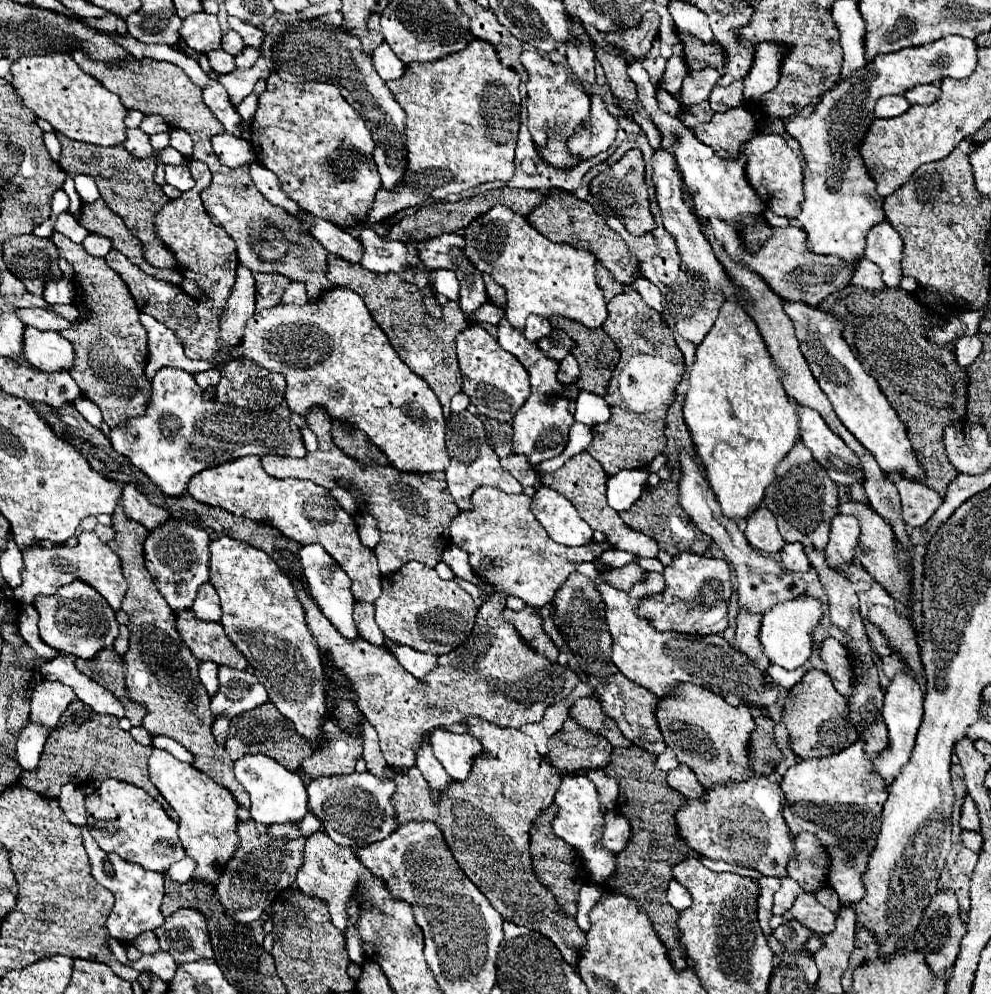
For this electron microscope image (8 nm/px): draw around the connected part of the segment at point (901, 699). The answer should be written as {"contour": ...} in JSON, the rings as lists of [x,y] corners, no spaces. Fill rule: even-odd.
{"contour":[[[898,673],[884,695],[884,721],[888,727],[888,747],[884,751],[878,753],[876,759],[872,759],[872,771],[876,775],[880,775],[886,783],[894,781],[894,777],[898,777],[898,773],[902,771],[902,767],[910,761],[910,753],[914,749],[914,741],[916,741],[916,733],[918,733],[918,725],[922,721],[922,713],[924,713],[924,693],[920,689],[920,683],[916,681],[916,677],[912,673]]]}

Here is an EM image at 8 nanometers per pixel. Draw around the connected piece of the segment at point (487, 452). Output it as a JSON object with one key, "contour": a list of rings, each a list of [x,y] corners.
{"contour":[[[468,409],[460,411],[460,413],[452,413],[446,419],[446,451],[450,455],[450,467],[446,469],[446,481],[448,481],[448,489],[454,497],[454,501],[458,503],[458,507],[462,511],[472,509],[470,505],[470,493],[476,487],[482,485],[490,485],[490,487],[498,487],[506,493],[522,493],[522,485],[500,467],[500,459],[498,455],[488,447],[486,443],[486,431],[484,431],[484,423],[480,421],[478,415],[470,413]]]}

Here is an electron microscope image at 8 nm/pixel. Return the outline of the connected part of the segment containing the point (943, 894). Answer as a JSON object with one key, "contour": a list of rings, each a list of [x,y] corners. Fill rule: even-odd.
{"contour":[[[938,891],[922,913],[922,921],[920,921],[920,925],[916,929],[916,937],[914,937],[914,947],[924,955],[926,965],[934,975],[950,973],[950,969],[960,953],[960,941],[968,927],[962,919],[958,919],[958,915],[960,915],[960,907],[958,907],[954,893],[950,893],[950,891]]]}

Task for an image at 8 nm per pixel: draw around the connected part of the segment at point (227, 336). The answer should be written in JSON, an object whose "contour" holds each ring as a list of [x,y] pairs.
{"contour":[[[238,265],[238,277],[226,301],[226,311],[220,321],[220,337],[224,343],[238,345],[242,341],[246,321],[254,315],[254,303],[256,303],[254,275],[244,265]]]}

